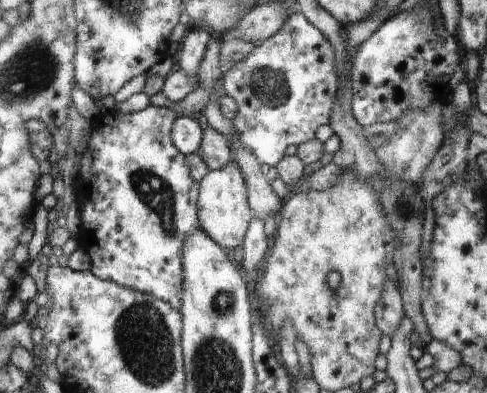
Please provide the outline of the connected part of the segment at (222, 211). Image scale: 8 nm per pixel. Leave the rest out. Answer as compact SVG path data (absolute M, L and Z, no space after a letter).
M230 160L220 170L208 171L208 174L200 182L200 228L214 242L217 242L218 246L225 247L226 250L232 251L232 248L242 246L244 234L248 234L249 226L254 217L248 201L248 184L245 174L234 160Z

